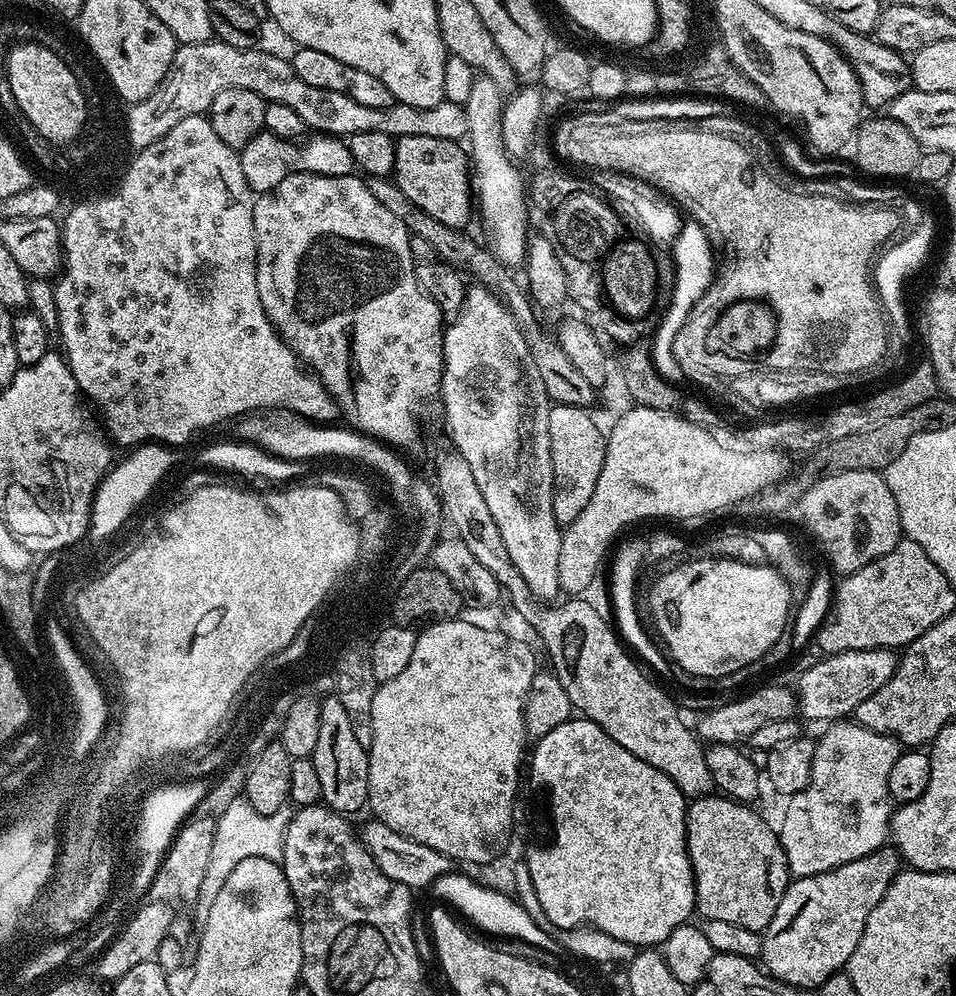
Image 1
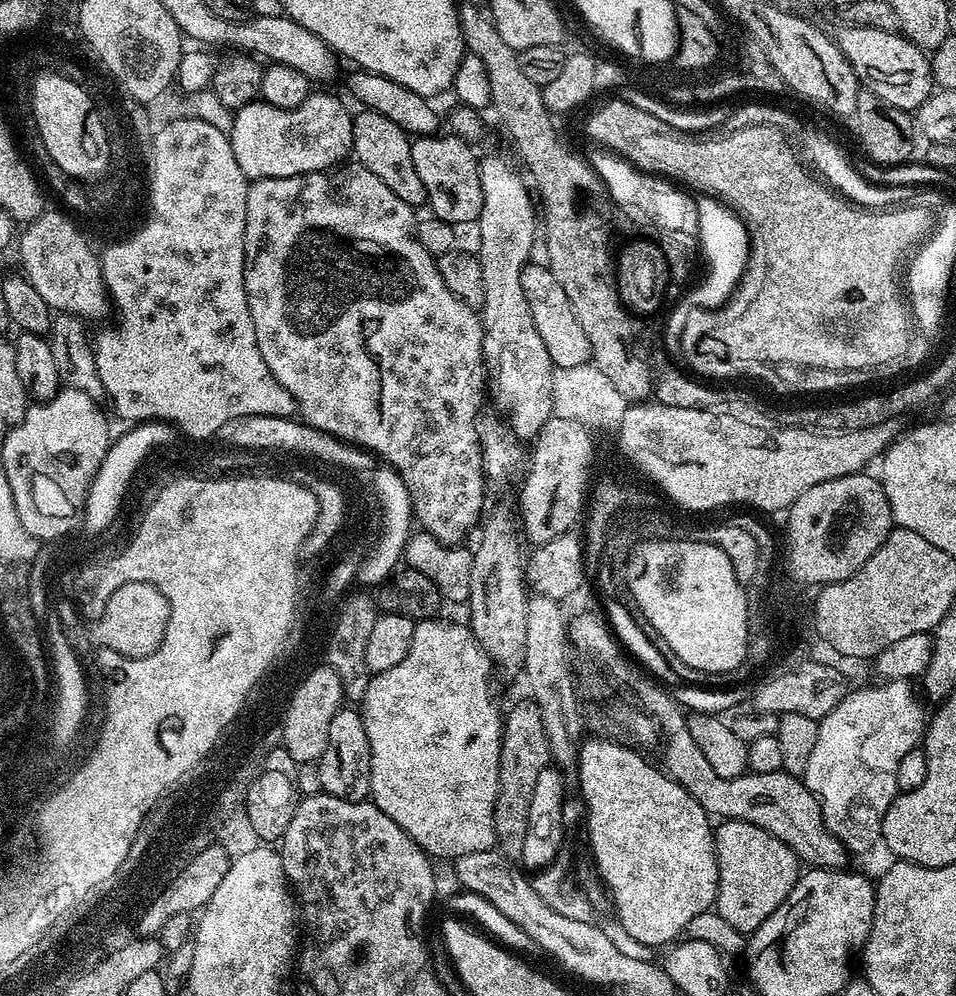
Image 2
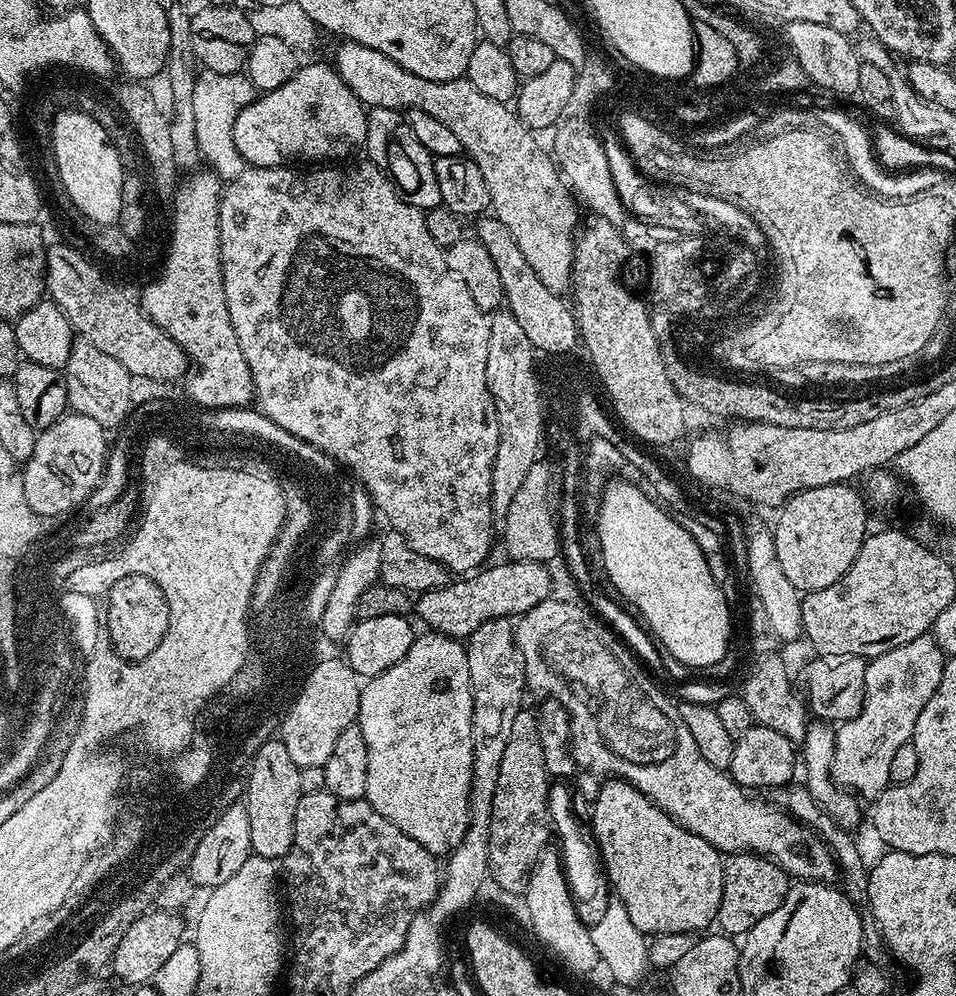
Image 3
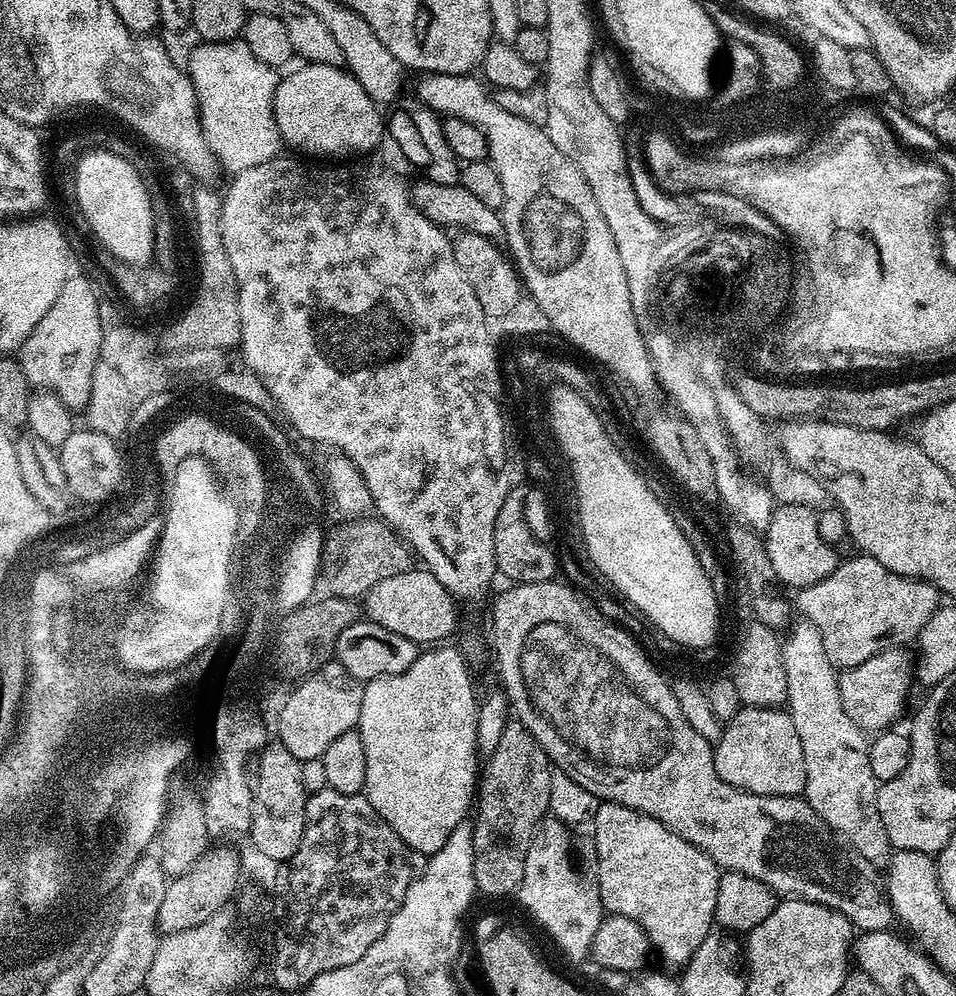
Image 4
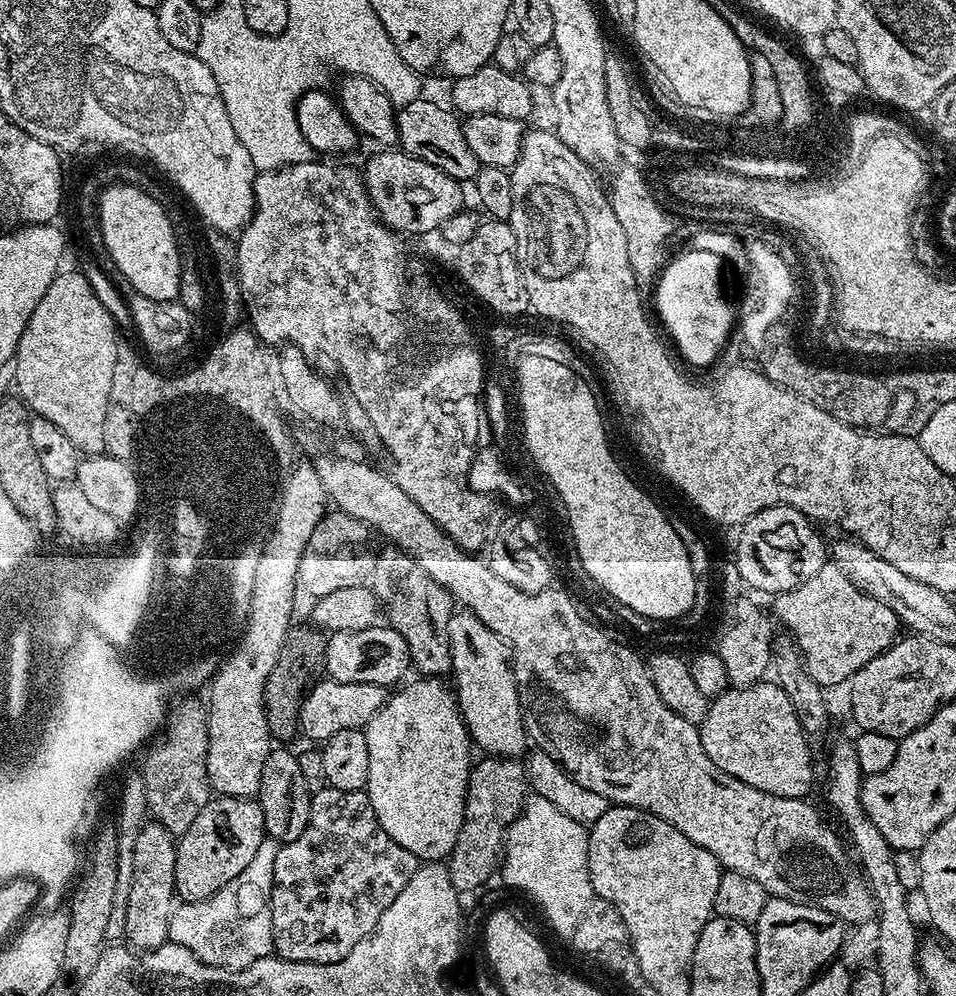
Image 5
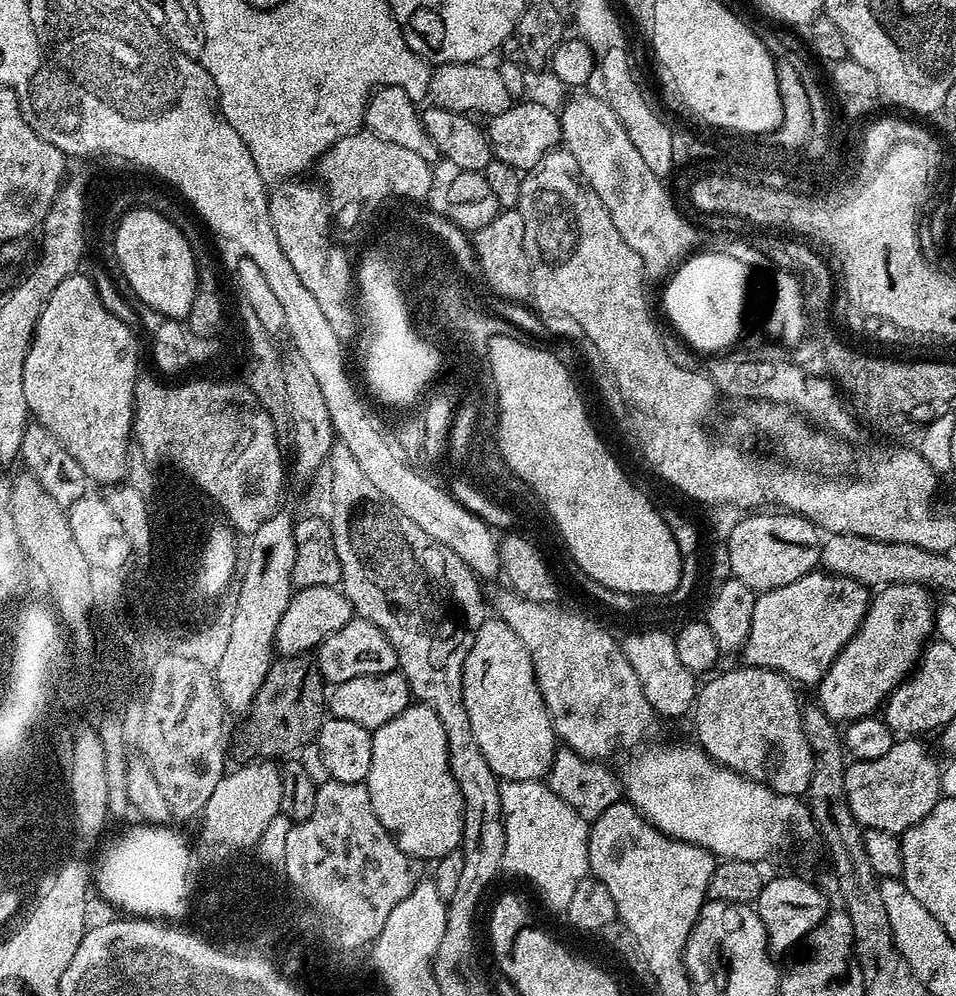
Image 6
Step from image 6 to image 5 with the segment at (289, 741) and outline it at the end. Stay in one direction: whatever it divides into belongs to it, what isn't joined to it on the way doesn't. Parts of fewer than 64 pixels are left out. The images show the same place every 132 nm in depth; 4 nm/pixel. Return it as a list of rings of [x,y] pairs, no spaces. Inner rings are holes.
[[[300,628],[297,632],[295,629],[285,639],[274,662],[274,670],[270,670],[270,678],[266,678],[264,687],[264,713],[268,731],[283,742],[288,742],[292,735],[297,735],[300,727],[300,708],[304,705],[304,697],[308,695],[308,689],[321,675],[324,667],[325,633],[308,628]]]

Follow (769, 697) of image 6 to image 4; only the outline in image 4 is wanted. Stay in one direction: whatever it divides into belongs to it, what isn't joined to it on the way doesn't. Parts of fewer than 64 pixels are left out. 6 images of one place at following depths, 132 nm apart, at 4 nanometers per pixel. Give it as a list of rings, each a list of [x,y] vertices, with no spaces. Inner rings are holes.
[[[741,707],[740,712],[724,724],[724,733],[714,744],[712,761],[714,770],[718,770],[718,778],[743,792],[753,792],[759,796],[800,796],[806,786],[806,762],[802,758],[802,742],[798,742],[798,730],[794,730],[794,722],[783,707]]]

